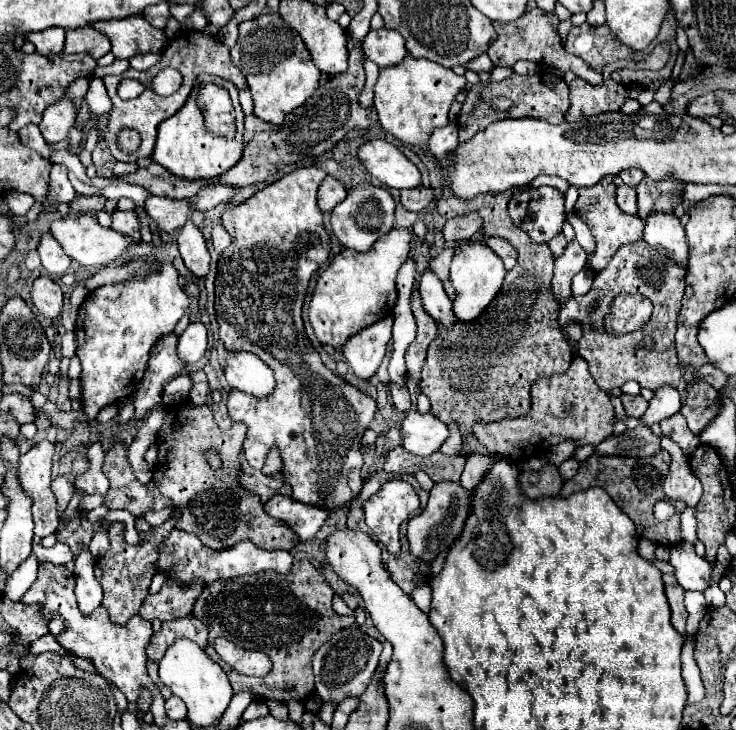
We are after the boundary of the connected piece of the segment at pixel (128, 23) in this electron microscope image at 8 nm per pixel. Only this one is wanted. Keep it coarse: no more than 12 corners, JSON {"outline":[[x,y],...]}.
{"outline":[[142,16],[92,24],[112,40],[112,54],[164,52],[168,38]]}

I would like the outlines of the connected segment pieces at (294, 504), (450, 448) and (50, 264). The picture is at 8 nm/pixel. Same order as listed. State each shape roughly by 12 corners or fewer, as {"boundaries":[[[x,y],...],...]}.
{"boundaries":[[[282,494],[266,502],[266,512],[286,522],[300,540],[310,540],[328,510]],[[448,424],[450,438],[440,452],[446,456],[460,456],[462,436],[456,424]],[[52,234],[40,238],[38,254],[48,274],[64,276],[72,260]]]}

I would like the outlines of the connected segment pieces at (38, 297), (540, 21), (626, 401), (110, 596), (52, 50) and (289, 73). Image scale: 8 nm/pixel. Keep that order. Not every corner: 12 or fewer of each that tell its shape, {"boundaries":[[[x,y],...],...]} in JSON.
{"boundaries":[[[36,278],[32,302],[42,316],[56,320],[64,304],[60,284]],[[540,8],[514,22],[494,22],[494,66],[516,60],[572,71],[588,84],[602,74],[568,54],[556,14]],[[622,394],[624,410],[640,418],[648,402],[638,394]],[[112,522],[110,548],[96,560],[102,606],[114,624],[138,614],[156,568],[156,546],[174,524],[136,528],[138,546],[120,540]],[[62,28],[32,32],[28,40],[42,56],[62,54]],[[280,14],[240,22],[230,50],[254,116],[274,126],[320,70]]]}

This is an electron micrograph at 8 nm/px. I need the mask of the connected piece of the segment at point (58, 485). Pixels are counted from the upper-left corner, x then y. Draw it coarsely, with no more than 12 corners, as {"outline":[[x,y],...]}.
{"outline":[[58,474],[52,492],[58,498],[58,516],[74,494],[74,482]]}

